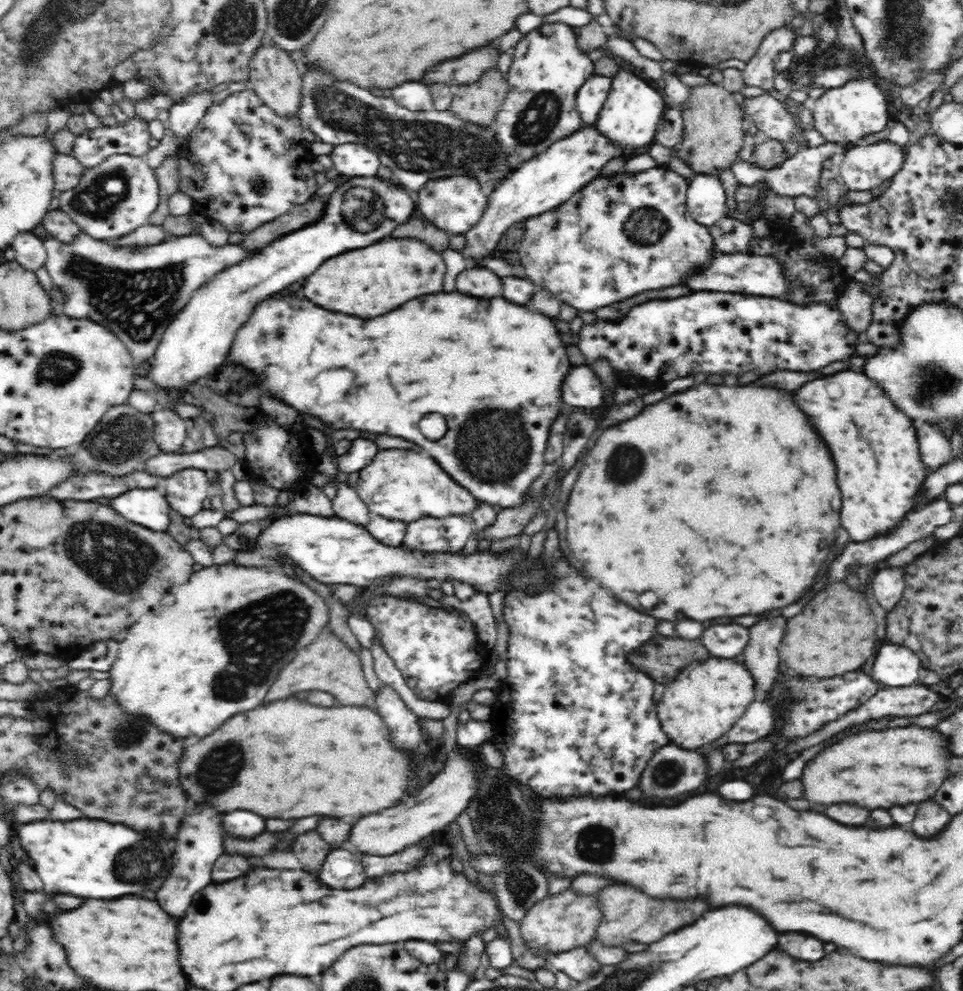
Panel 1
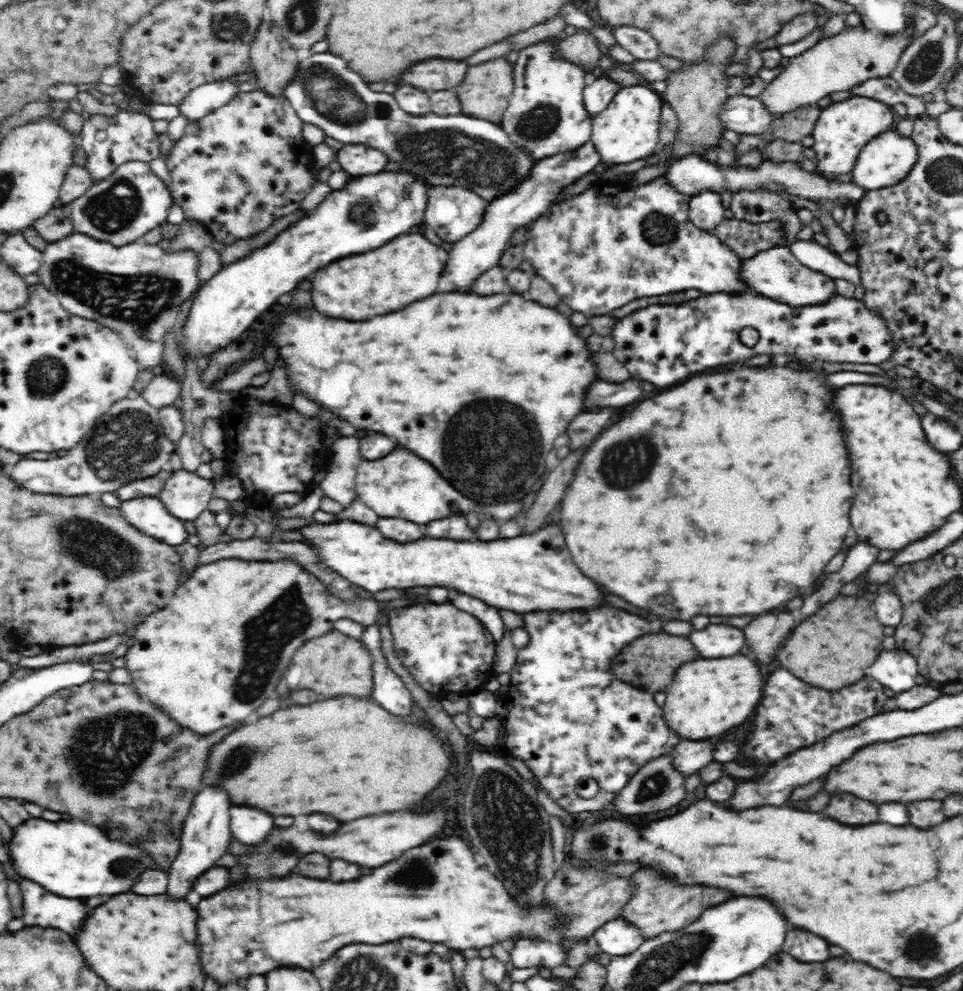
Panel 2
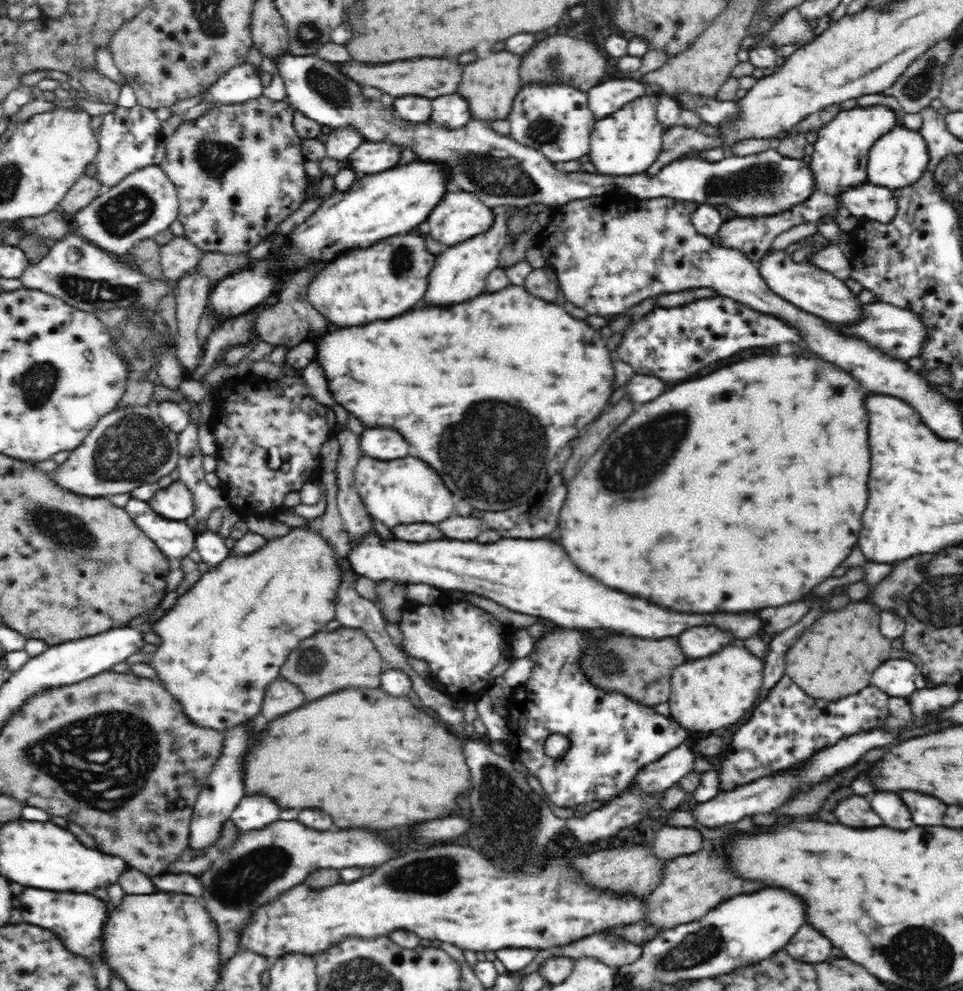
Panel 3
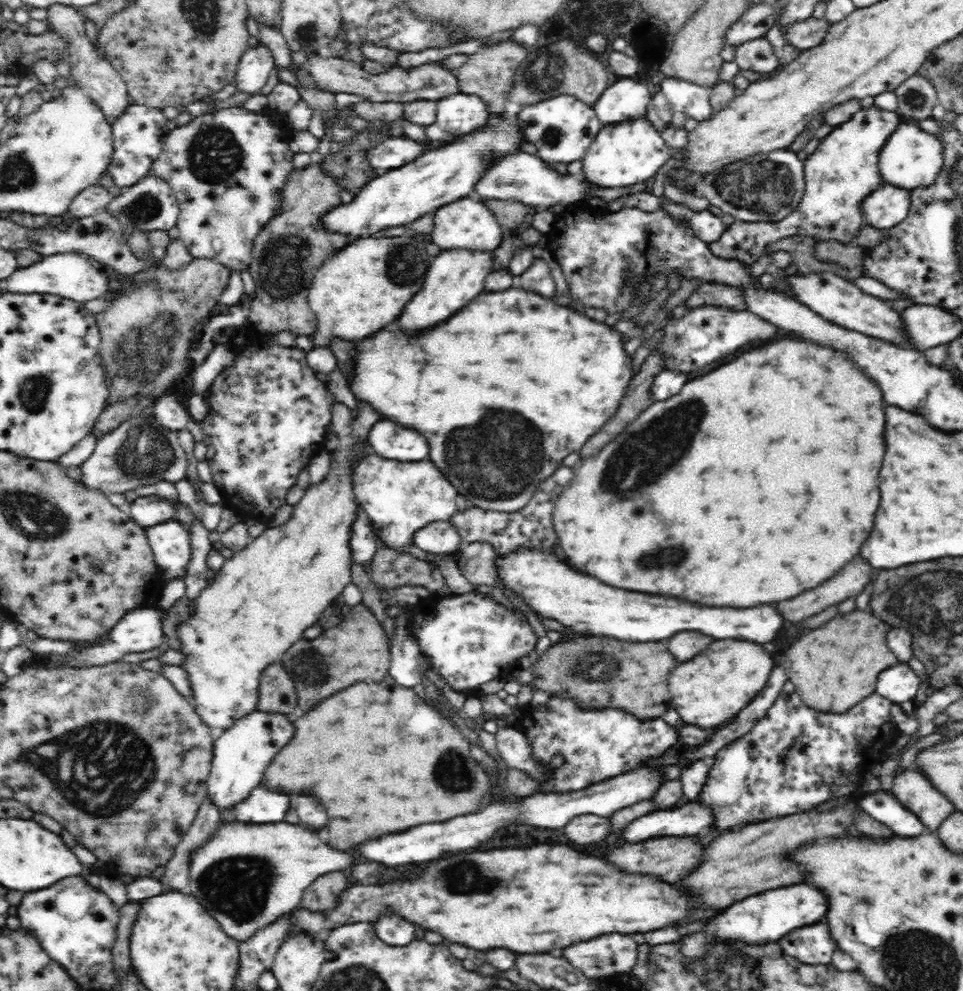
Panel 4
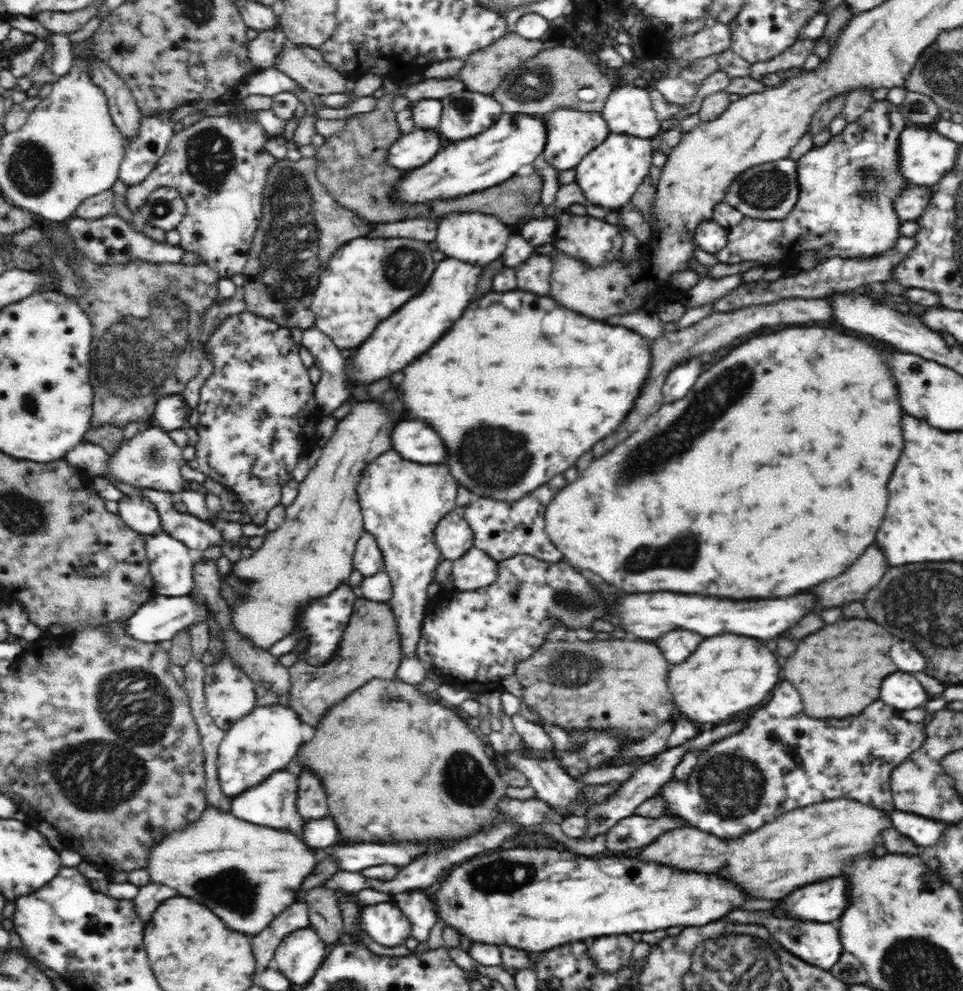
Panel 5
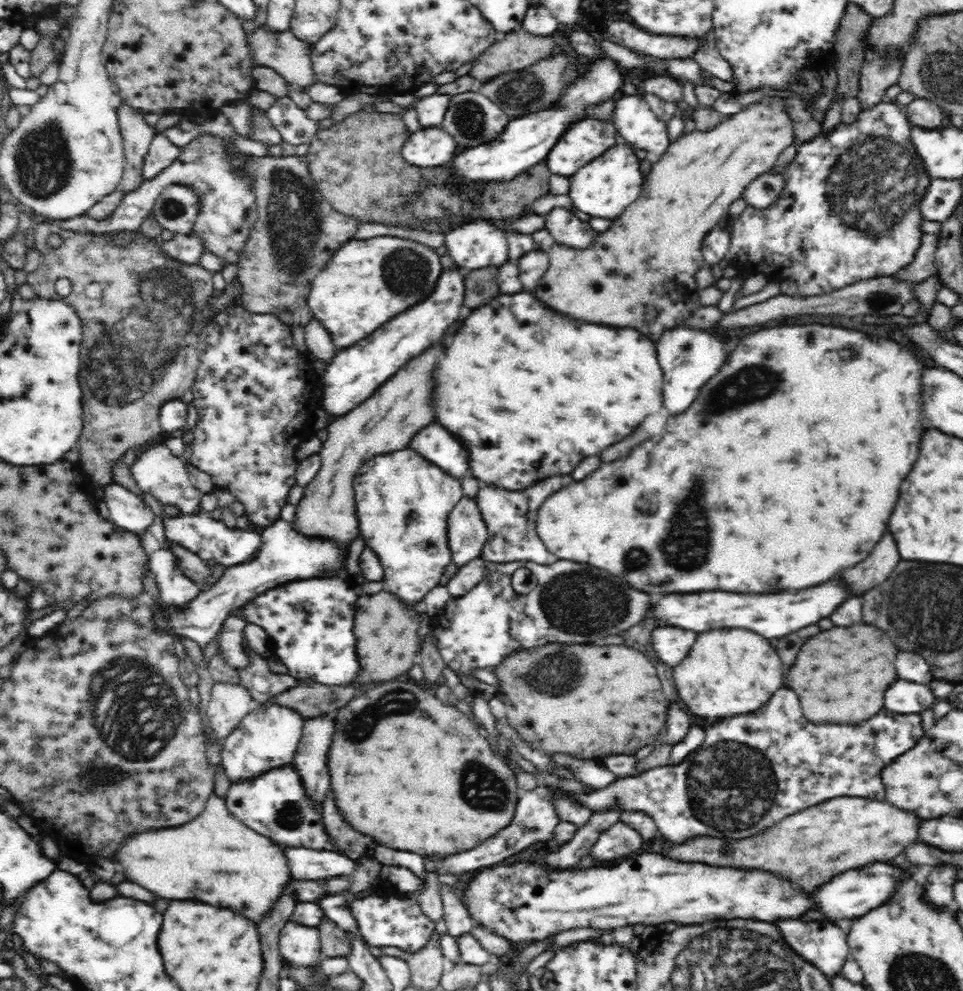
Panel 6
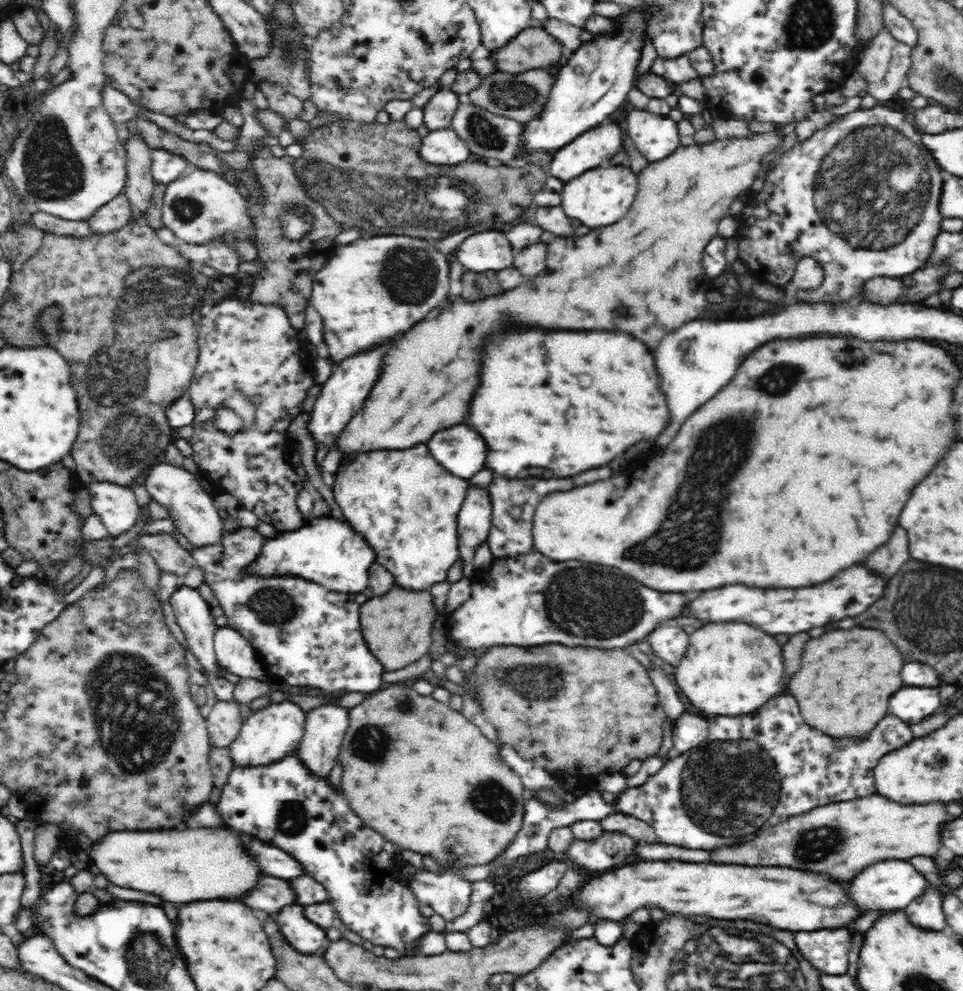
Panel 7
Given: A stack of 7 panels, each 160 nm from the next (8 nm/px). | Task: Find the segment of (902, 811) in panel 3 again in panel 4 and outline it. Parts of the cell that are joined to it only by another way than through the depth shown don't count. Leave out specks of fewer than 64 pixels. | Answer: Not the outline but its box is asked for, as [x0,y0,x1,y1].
[860,792,928,838]

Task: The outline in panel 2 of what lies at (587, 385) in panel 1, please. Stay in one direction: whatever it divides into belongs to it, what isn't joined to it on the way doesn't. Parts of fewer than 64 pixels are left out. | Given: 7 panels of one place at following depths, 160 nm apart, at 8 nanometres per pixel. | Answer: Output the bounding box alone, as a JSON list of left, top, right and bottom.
[584,377,645,409]

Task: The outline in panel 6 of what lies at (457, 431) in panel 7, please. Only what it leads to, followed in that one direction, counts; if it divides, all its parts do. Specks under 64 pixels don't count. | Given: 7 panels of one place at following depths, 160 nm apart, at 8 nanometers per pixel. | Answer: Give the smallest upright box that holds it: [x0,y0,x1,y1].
[410,426,470,480]

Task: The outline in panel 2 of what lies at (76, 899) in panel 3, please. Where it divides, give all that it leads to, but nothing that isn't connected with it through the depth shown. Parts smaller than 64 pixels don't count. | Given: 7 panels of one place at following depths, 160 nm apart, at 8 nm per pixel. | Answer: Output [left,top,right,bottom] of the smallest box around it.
[20,878,88,934]

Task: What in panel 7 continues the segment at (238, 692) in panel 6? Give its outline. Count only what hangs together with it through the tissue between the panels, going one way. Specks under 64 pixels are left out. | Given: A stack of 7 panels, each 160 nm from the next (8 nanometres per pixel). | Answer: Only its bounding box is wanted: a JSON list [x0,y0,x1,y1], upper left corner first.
[205,701,243,748]

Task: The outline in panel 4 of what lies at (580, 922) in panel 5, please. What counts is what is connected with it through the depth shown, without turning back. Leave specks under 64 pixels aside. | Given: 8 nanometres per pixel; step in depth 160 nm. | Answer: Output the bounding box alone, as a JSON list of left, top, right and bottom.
[291,846,688,954]

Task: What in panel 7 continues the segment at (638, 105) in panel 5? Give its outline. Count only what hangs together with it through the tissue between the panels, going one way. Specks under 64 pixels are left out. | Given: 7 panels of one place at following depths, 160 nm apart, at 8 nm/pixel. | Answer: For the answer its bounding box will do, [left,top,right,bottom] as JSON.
[625,109,682,163]

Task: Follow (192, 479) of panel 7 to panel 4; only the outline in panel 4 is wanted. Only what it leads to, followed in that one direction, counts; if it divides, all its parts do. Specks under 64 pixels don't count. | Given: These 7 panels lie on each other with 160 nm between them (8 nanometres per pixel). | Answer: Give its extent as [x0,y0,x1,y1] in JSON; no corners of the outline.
[80,417,189,495]

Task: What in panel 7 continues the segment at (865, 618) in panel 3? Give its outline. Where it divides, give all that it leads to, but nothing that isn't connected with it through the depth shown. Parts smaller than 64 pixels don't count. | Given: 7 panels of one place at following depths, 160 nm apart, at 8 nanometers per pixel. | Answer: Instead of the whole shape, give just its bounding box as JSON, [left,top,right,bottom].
[788,630,902,738]

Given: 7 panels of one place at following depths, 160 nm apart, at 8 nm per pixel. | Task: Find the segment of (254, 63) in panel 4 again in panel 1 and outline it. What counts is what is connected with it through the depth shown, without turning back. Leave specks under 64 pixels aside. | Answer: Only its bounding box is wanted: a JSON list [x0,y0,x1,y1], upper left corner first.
[164,91,214,138]

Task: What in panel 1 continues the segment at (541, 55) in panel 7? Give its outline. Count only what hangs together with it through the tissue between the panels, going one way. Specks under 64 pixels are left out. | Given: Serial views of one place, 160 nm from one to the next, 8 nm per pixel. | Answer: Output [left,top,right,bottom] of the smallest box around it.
[448,70,508,128]

